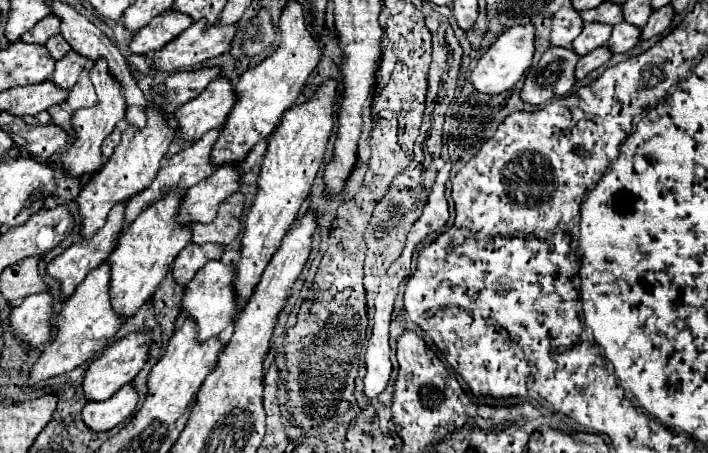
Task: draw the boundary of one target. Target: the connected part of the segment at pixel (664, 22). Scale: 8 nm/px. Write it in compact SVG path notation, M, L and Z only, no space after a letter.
M664 6L664 8L654 10L652 16L648 18L646 26L642 28L640 38L642 38L642 40L648 40L648 38L652 38L652 36L662 34L662 32L670 26L672 18L674 18L674 10L672 10L672 6Z

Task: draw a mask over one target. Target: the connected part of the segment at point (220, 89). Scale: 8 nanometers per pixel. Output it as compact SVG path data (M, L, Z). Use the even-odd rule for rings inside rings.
M216 78L194 100L182 104L172 116L178 124L182 140L196 142L208 130L220 128L236 104L236 94L226 78Z

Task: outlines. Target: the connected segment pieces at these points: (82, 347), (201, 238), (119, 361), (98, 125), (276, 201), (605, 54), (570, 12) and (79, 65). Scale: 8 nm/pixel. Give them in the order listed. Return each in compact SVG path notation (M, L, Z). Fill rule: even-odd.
M108 262L100 264L88 276L84 282L74 290L74 294L64 302L58 318L56 318L56 328L58 334L54 340L40 352L40 358L34 362L30 368L30 378L28 386L36 386L42 380L54 378L58 374L70 372L76 366L84 364L86 360L92 360L96 352L102 352L108 344L108 340L120 330L124 318L118 316L110 308L110 296L108 296L108 282L110 282L110 266Z
M240 192L228 196L224 204L220 204L216 218L210 224L188 224L192 230L192 244L230 244L240 232L240 216L244 208L244 196Z
M136 332L136 334L128 334L126 338L110 344L96 360L90 362L86 374L84 374L84 382L82 382L82 390L84 390L84 398L88 402L100 402L100 400L108 400L114 392L118 392L124 384L132 382L136 378L136 374L144 368L146 360L148 360L148 344L150 344L150 334L144 332Z
M98 60L94 64L94 68L90 70L90 78L92 78L92 82L96 86L98 100L96 100L94 106L76 110L72 114L74 138L72 138L72 144L66 148L66 152L60 156L60 164L66 170L66 174L68 176L74 176L74 178L82 178L82 180L86 180L88 176L96 174L96 170L102 168L104 158L102 158L100 146L102 146L104 138L122 122L124 108L126 108L124 96L122 96L122 90L120 90L120 84L116 84L116 80L112 80L112 74L108 72L108 66L106 66L104 60Z
M326 80L314 92L314 96L308 98L308 102L292 106L284 114L280 126L276 128L276 132L272 134L272 138L268 142L266 156L264 156L260 176L258 176L258 192L246 214L246 220L244 220L240 258L234 268L234 272L236 272L234 292L236 292L236 302L240 308L252 296L272 254L276 252L276 248L280 248L282 238L286 236L292 222L296 220L296 214L298 214L302 202L306 200L306 196L310 192L312 180L316 178L316 174L322 166L326 144L328 144L328 138L334 128L336 98L338 98L336 82Z
M602 46L602 48L596 48L592 52L588 52L586 56L580 56L578 64L576 64L576 70L574 70L574 76L576 80L584 80L592 70L600 68L604 62L608 62L612 56L612 52L608 50L608 46Z
M564 6L552 18L552 36L550 36L552 46L568 48L580 32L582 32L582 18L580 12L576 12L574 8Z
M68 52L62 60L56 62L56 68L54 68L54 74L52 74L54 84L68 90L72 84L76 84L80 72L86 70L86 64L88 64L88 60L84 56Z

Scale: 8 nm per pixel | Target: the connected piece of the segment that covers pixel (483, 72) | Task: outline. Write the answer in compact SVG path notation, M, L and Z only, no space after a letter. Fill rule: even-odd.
M512 26L506 28L496 42L484 52L484 56L478 60L476 68L470 74L470 82L474 86L474 90L482 92L482 94L500 94L510 90L526 72L526 68L532 62L532 54L534 54L534 26Z

